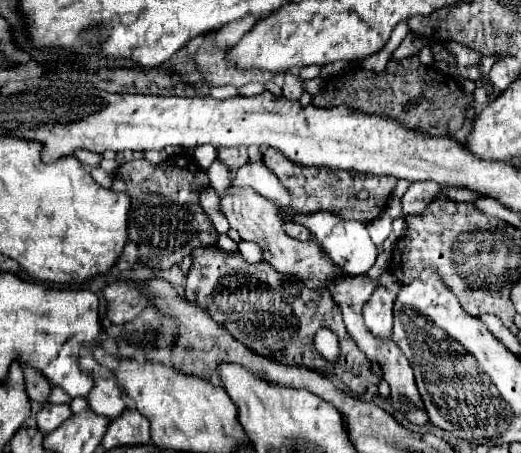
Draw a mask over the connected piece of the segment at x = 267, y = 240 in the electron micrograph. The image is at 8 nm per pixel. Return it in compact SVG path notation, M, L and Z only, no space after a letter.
M230 184L226 194L220 198L218 208L226 216L230 228L234 228L242 240L260 244L260 248L264 250L266 262L270 260L270 264L280 274L298 276L298 280L306 280L306 284L310 284L310 288L324 288L324 290L328 290L328 280L332 280L334 276L340 276L340 268L336 268L332 264L332 260L328 256L324 256L322 248L316 242L294 240L292 236L288 236L284 232L284 228L282 228L284 220L278 212L278 206L272 200L254 192L252 188L238 188L238 186Z

